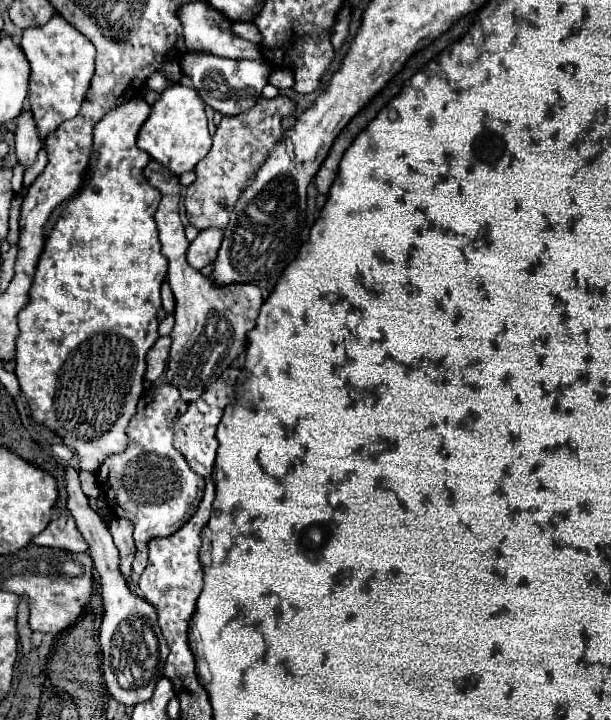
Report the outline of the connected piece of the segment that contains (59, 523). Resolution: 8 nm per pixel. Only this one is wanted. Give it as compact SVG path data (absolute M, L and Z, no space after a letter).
M57 517L53 519L43 533L31 539L31 545L39 547L57 547L65 551L87 551L89 545L77 531L71 517Z

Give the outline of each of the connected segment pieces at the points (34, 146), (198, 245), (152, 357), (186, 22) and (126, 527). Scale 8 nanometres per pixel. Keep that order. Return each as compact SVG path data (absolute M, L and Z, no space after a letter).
M23 111L17 119L15 119L15 153L17 153L17 159L29 167L33 165L39 149L43 147L43 141L37 133L37 125L33 121L33 113L29 111Z
M221 229L199 231L197 239L187 249L187 263L193 269L203 269L203 267L211 265L215 261L215 257L217 257L221 239L223 239L223 231Z
M159 337L157 343L153 345L153 349L149 349L145 381L155 383L161 377L161 373L165 369L165 363L167 363L167 357L169 357L169 345L171 345L169 337Z
M199 1L199 3L187 3L179 9L179 17L185 29L185 43L191 51L205 51L205 53L213 53L219 57L229 57L229 59L263 59L259 45L239 39L231 33L231 23L225 15L221 15L219 11L215 11L209 3Z
M113 517L109 523L109 531L121 555L121 573L131 577L131 563L135 557L135 543L133 543L133 523L125 521L125 517Z

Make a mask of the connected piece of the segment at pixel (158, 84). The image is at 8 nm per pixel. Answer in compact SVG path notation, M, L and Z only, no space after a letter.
M153 73L149 79L147 79L147 83L145 83L145 87L149 87L149 89L153 89L153 91L163 91L165 87L169 87L171 83L165 79L165 75L163 73Z

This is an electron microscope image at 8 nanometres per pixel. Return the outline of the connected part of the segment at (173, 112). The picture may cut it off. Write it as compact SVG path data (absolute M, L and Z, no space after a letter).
M179 83L165 89L153 103L147 121L139 129L137 147L147 151L155 161L159 161L177 175L193 171L195 165L209 153L211 147L205 105L199 99L197 91Z

